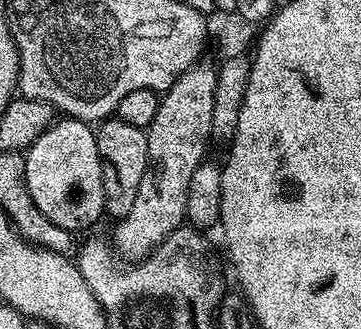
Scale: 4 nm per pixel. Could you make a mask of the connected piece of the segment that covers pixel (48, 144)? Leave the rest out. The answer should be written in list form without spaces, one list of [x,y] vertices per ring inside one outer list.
[[[74,118],[56,119],[54,124],[45,130],[45,132],[33,142],[30,148],[26,150],[25,155],[27,157],[27,161],[25,162],[25,182],[27,183],[27,189],[33,198],[33,202],[37,202],[37,210],[41,210],[41,214],[45,214],[45,218],[49,218],[49,222],[53,222],[57,226],[61,226],[73,234],[79,234],[79,231],[81,231],[82,228],[91,228],[99,219],[104,219],[105,209],[103,203],[105,202],[105,186],[103,185],[103,160],[99,156],[97,142],[95,141],[95,132],[90,123]]]

